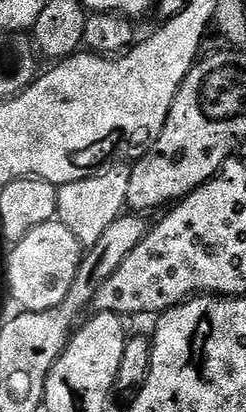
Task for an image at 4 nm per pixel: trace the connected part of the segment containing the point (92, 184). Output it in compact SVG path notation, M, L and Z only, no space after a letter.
M126 166L110 167L96 170L81 181L69 181L57 190L55 213L58 222L63 223L65 229L73 233L73 237L77 237L79 246L84 249L97 245L97 240L105 234L105 229L109 229L109 225L113 225L113 221L117 221L117 217L124 214L127 207L131 172Z

